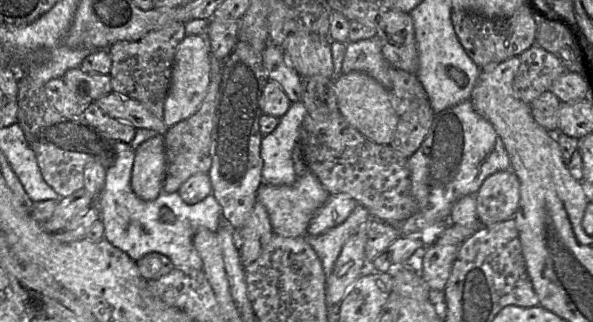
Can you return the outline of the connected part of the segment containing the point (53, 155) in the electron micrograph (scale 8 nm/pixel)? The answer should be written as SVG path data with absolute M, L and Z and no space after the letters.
M26 74L18 78L17 102L17 122L35 153L44 180L60 197L70 196L84 187L84 168L87 164L97 162L105 169L113 165L116 141L83 115L66 116L58 112L49 101L44 85L36 83Z

